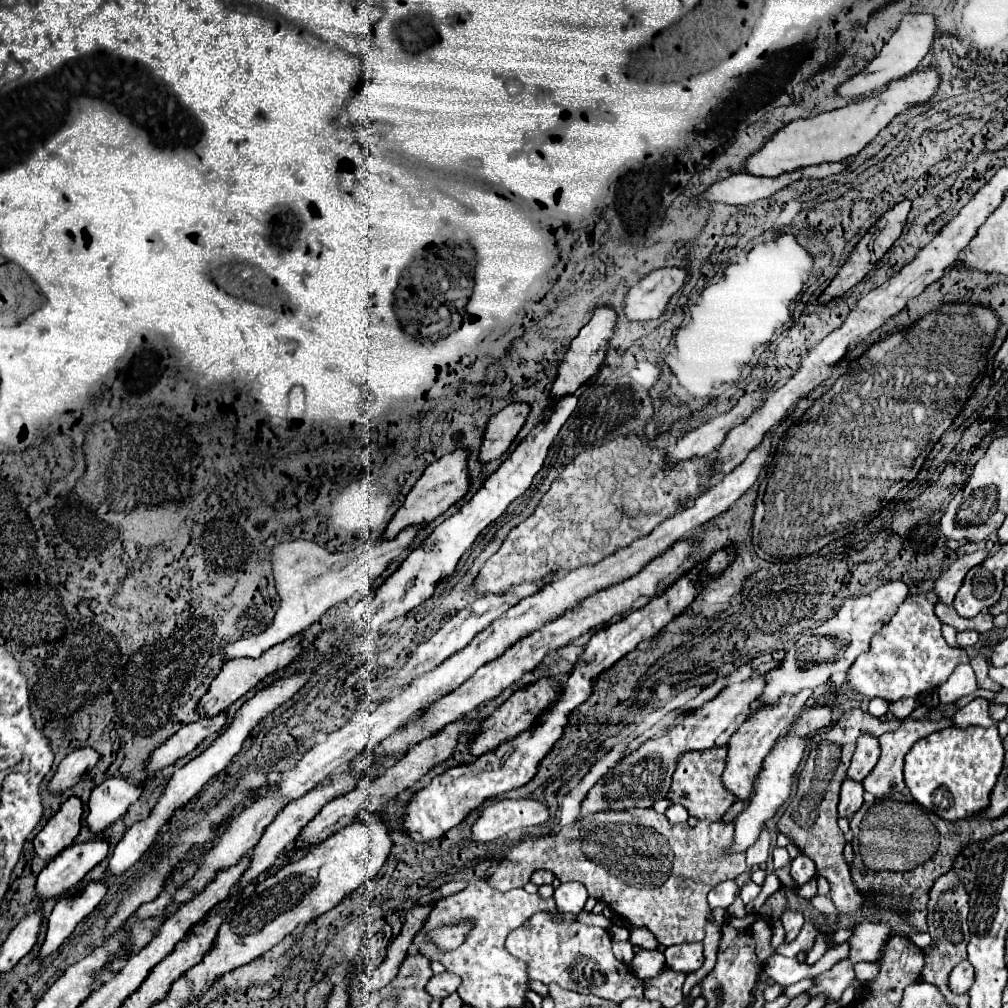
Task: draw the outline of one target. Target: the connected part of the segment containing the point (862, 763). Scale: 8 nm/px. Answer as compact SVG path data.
M862 734L856 744L852 764L848 768L848 776L856 780L864 780L866 774L872 770L872 766L876 766L878 756L880 756L878 738L874 734Z

